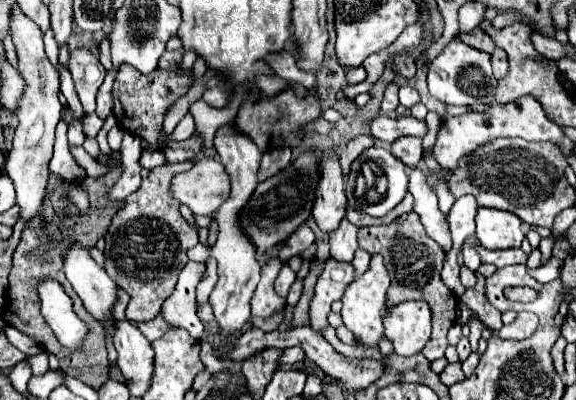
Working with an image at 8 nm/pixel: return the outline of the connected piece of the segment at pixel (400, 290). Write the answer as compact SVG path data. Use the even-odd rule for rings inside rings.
M416 212L404 214L396 218L388 226L370 226L370 228L360 228L358 232L358 244L368 250L368 252L382 252L386 266L392 270L390 274L394 276L392 286L388 288L388 304L398 304L402 300L424 300L432 308L432 338L422 350L423 355L428 360L438 360L444 358L444 352L448 348L448 328L456 320L456 298L452 296L450 288L442 282L440 272L444 264L446 252L442 246L428 238L420 216Z

